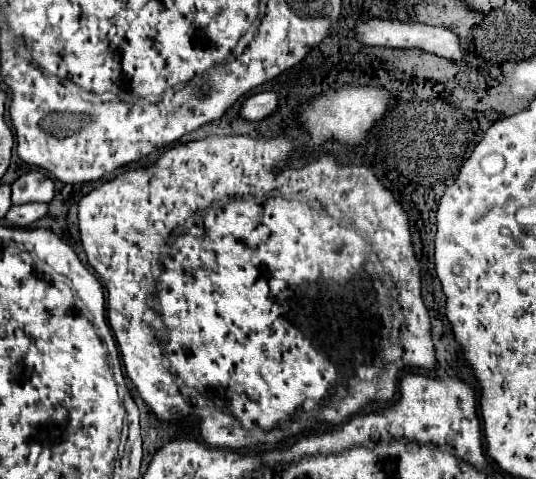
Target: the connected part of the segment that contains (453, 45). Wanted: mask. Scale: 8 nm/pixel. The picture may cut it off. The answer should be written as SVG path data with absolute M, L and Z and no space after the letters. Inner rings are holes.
M371 19L365 25L357 27L357 39L361 39L367 45L377 45L377 47L403 47L403 49L421 49L427 53L433 53L437 57L445 57L447 61L453 61L457 65L465 63L465 45L461 43L459 35L447 27L431 27L423 23L399 23L399 21L381 21L381 19Z

